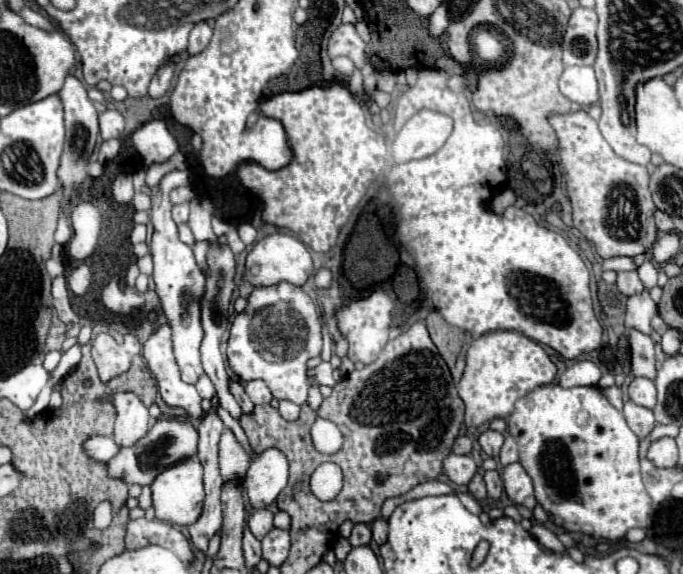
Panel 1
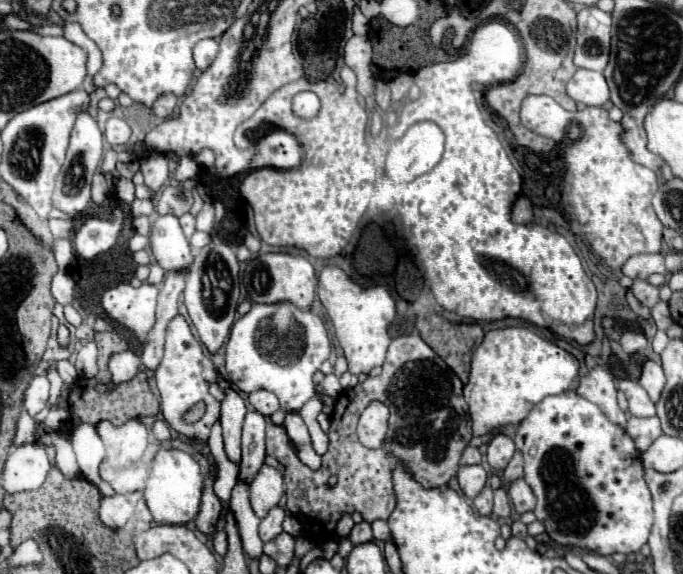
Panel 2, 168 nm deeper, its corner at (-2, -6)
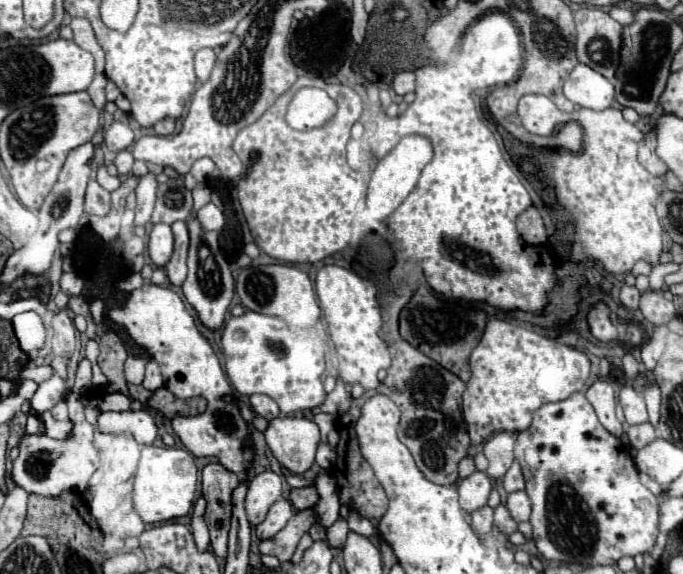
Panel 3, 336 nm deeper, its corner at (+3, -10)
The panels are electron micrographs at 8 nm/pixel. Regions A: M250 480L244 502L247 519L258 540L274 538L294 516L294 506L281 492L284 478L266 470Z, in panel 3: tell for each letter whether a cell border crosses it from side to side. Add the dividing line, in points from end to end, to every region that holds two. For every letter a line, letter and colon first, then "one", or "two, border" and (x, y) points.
A: two, border (284, 495), (268, 508), (266, 516), (253, 528)

